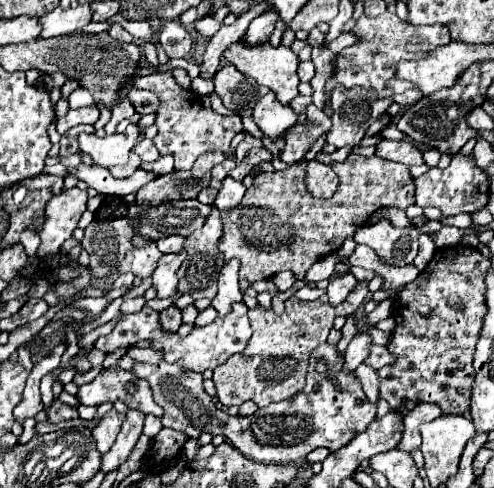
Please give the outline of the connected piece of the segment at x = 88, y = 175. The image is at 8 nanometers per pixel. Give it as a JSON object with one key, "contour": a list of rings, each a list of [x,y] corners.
{"contour":[[[81,163],[77,169],[69,169],[69,175],[75,175],[77,179],[83,179],[89,187],[93,187],[97,193],[103,195],[129,195],[129,193],[137,193],[143,185],[147,185],[149,181],[157,179],[157,173],[145,171],[145,169],[137,169],[131,177],[127,179],[115,179],[109,169],[99,167],[99,165],[85,165]]]}

